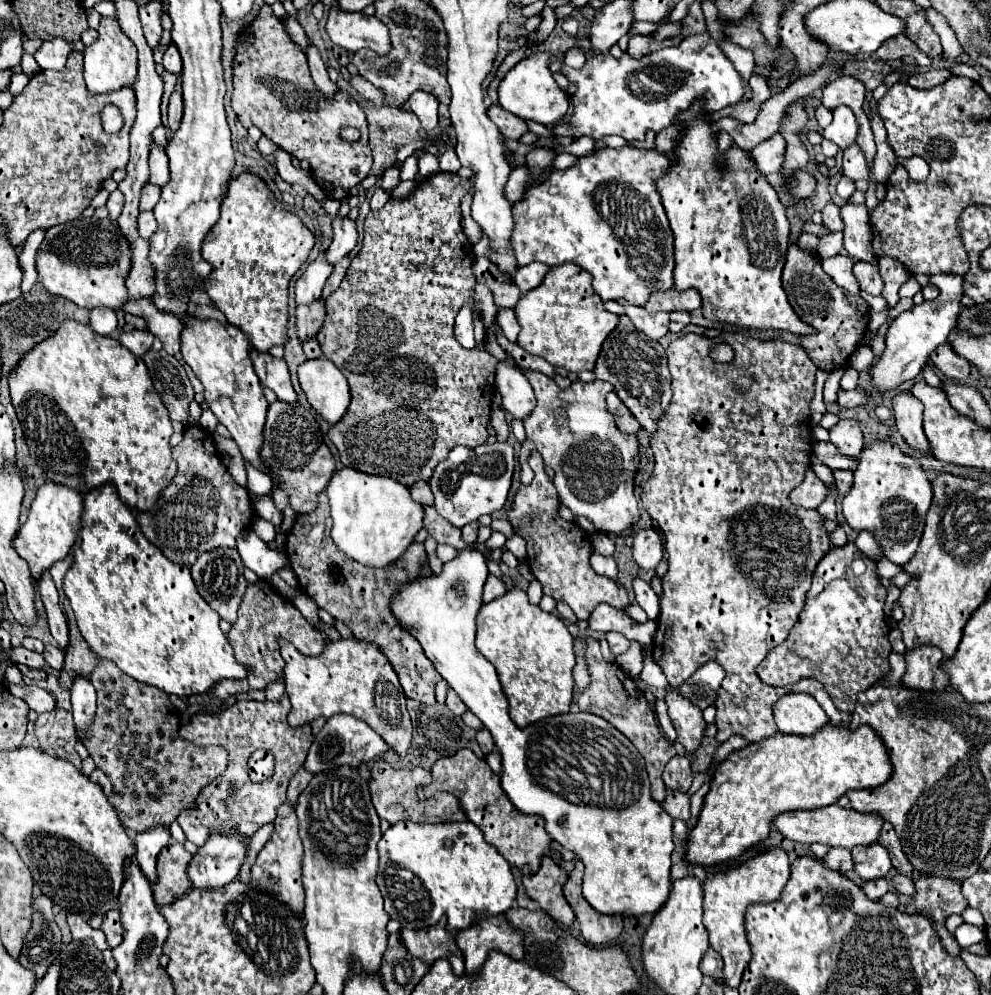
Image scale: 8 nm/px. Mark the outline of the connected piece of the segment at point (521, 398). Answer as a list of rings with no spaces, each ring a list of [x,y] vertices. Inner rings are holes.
[[[512,356],[496,366],[496,390],[502,396],[502,408],[514,418],[524,420],[536,406],[534,390]]]

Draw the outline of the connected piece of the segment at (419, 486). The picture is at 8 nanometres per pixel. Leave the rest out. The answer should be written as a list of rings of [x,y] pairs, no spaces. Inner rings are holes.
[[[416,482],[416,484],[410,488],[410,492],[412,492],[412,498],[414,498],[418,504],[422,504],[422,506],[432,506],[434,498],[432,498],[432,490],[428,488],[428,482]]]

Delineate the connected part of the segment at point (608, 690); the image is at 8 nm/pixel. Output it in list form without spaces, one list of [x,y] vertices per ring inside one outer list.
[[[586,638],[584,646],[586,646],[584,656],[588,662],[588,672],[592,674],[592,686],[588,686],[588,690],[584,690],[584,694],[580,694],[580,698],[576,698],[576,704],[580,706],[582,712],[596,714],[596,716],[604,718],[606,722],[610,722],[616,730],[620,730],[638,748],[638,752],[646,760],[646,770],[648,770],[648,776],[652,782],[652,798],[656,802],[662,802],[666,796],[666,786],[662,782],[662,770],[668,764],[668,760],[672,756],[676,756],[676,748],[664,736],[652,706],[644,698],[642,690],[634,684],[634,680],[630,676],[626,676],[626,672],[618,664],[604,662],[604,658],[600,654],[598,640]]]

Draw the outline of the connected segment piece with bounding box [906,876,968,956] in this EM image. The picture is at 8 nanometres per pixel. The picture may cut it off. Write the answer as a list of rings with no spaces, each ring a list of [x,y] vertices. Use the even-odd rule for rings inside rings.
[[[916,876],[914,878],[914,900],[906,906],[906,912],[928,912],[938,924],[938,936],[948,954],[960,956],[960,946],[954,936],[944,928],[944,920],[950,914],[962,914],[968,906],[966,898],[960,892],[960,882],[940,876]]]

